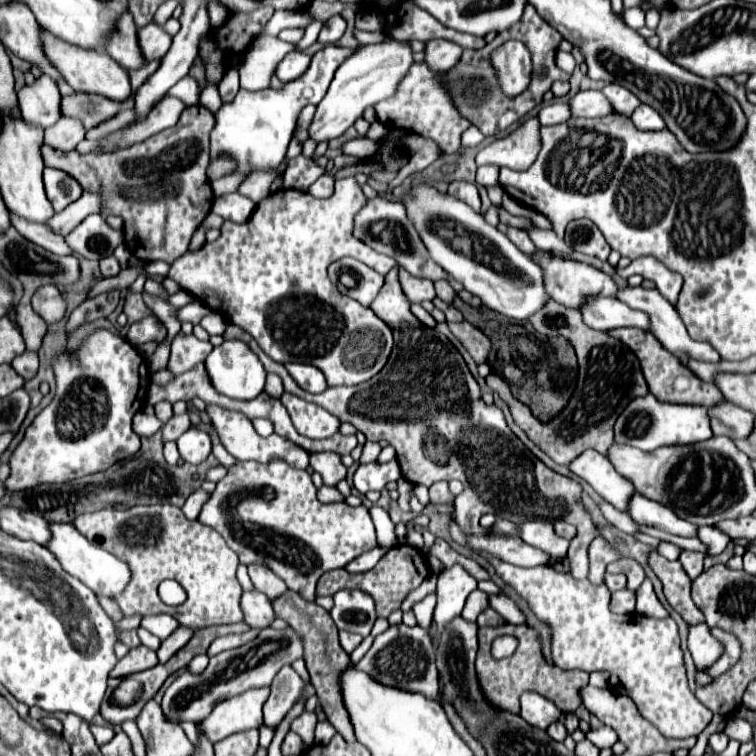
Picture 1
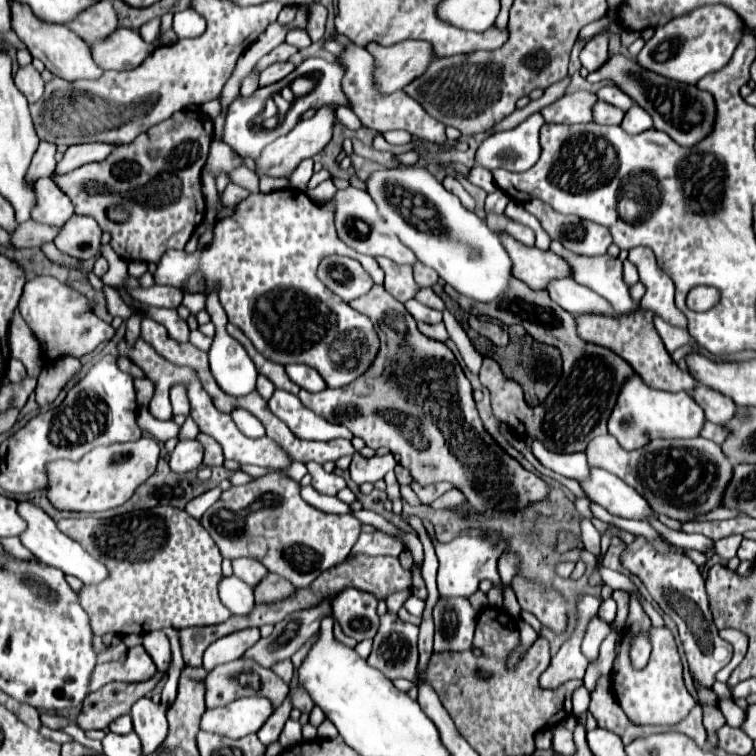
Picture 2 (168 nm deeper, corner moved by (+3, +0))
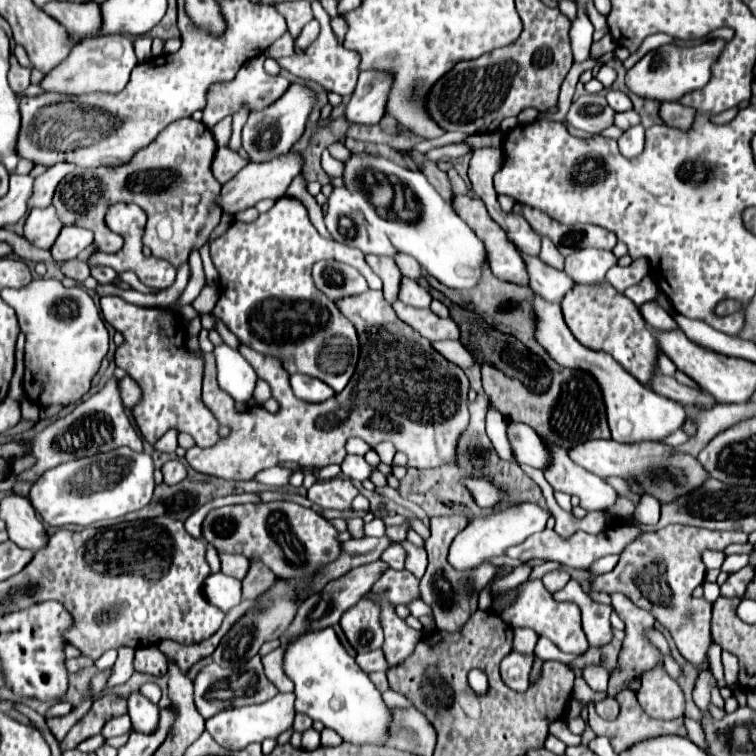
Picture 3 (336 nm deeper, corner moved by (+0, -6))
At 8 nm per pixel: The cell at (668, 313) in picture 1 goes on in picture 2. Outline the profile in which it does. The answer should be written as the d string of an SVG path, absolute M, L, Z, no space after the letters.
M551 242L551 250L573 268L573 280L585 284L601 298L605 298L619 314L629 314L639 308L629 296L629 286L621 278L621 260L611 256L577 256L561 242Z

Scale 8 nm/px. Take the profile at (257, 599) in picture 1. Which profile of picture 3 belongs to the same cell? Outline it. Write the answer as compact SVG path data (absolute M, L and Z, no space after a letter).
M210 574L210 578L206 578L204 594L222 612L228 612L242 602L242 582L226 574Z

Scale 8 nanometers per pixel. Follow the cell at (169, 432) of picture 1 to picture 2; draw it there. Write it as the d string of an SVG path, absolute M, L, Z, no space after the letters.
M139 438L137 442L123 442L95 448L79 462L55 460L49 464L47 500L57 510L67 512L103 512L125 504L133 492L155 472L159 460L159 446L151 438Z

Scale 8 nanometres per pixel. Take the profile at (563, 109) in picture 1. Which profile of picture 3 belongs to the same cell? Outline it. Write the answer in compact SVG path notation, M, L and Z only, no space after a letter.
M584 94L572 102L568 114L564 116L564 124L588 134L598 134L604 128L612 126L614 114L616 112L608 106L602 94Z

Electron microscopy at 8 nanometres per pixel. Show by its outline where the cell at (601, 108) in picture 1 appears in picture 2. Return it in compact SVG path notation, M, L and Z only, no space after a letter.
M599 100L599 102L593 106L593 120L595 120L597 124L619 126L621 120L623 120L623 116L625 116L623 110L619 110L619 108L615 108L615 106L609 106L607 102L601 102L601 100Z

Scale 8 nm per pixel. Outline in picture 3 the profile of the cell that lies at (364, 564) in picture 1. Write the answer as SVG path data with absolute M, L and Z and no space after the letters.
M398 544L388 546L388 548L382 552L382 556L380 556L382 562L386 562L390 568L396 568L396 570L402 570L402 568L404 568L404 558L406 558L406 552L404 552L404 548L398 546Z

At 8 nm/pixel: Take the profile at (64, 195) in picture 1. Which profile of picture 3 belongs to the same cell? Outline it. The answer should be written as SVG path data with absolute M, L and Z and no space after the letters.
M52 204L46 208L32 208L24 224L24 238L38 248L50 248L56 242L62 226L64 224Z

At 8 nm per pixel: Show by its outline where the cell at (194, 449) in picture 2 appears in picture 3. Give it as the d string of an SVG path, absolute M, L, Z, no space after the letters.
M170 460L162 466L162 474L164 474L164 482L168 484L176 484L176 482L182 482L186 476L188 476L188 468L182 460Z

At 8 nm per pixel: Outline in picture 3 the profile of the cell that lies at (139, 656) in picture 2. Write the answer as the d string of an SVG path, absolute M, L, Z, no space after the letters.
M146 646L138 648L134 656L134 670L152 674L152 676L164 676L166 674L166 656L156 648L156 646Z

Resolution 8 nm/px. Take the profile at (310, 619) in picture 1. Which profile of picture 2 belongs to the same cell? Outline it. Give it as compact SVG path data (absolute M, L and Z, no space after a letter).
M267 574L265 580L261 580L257 588L253 588L253 592L255 592L255 602L277 602L287 596L293 596L295 588L293 584L289 584L289 580L277 574Z

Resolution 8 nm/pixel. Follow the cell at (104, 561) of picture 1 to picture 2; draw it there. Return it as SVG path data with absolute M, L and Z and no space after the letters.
M19 502L17 504L17 514L21 514L23 520L27 522L25 532L21 532L21 536L19 536L21 544L25 548L29 548L31 554L37 556L43 564L53 566L53 568L59 568L65 574L73 574L73 576L77 576L85 584L97 584L97 582L101 582L101 580L107 578L107 568L99 560L95 560L93 556L89 556L81 548L79 542L75 542L73 538L69 538L63 532L59 532L59 528L55 526L55 522L39 506L35 506L31 502Z

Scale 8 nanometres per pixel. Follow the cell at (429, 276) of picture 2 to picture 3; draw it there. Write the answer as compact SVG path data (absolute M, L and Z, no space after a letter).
M398 252L396 264L400 264L400 272L402 272L406 278L412 278L412 280L422 278L422 268L420 268L420 264L418 264L412 256Z

